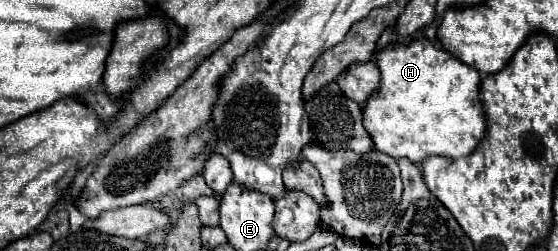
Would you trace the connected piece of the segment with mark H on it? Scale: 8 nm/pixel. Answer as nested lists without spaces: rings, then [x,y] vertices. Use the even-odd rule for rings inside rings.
[[[415,39],[409,45],[391,45],[375,55],[375,63],[381,71],[381,85],[363,105],[363,125],[369,131],[375,149],[401,159],[407,157],[413,163],[423,163],[431,155],[441,155],[449,159],[467,157],[475,151],[487,131],[487,119],[483,103],[479,97],[481,77],[479,73],[449,55],[449,51],[427,39]]]

